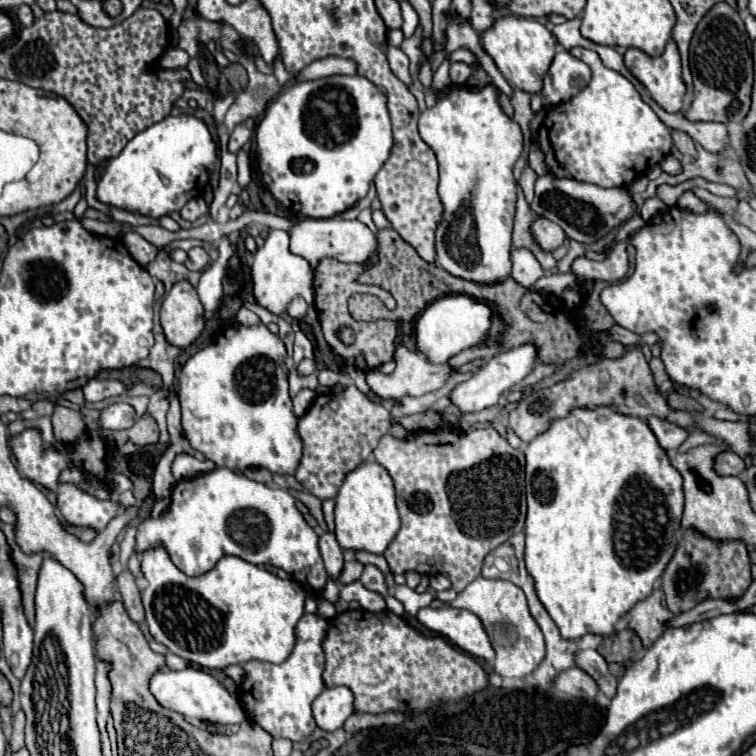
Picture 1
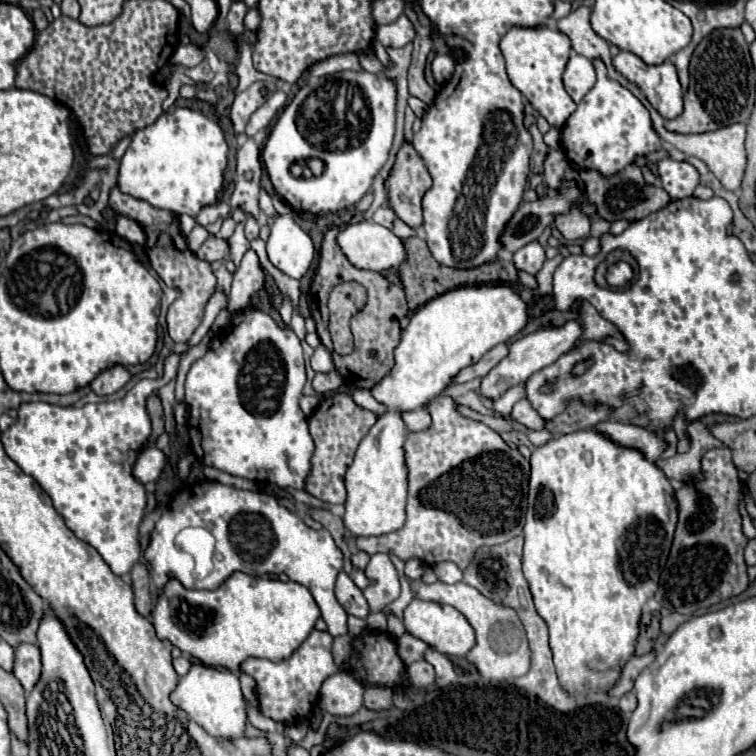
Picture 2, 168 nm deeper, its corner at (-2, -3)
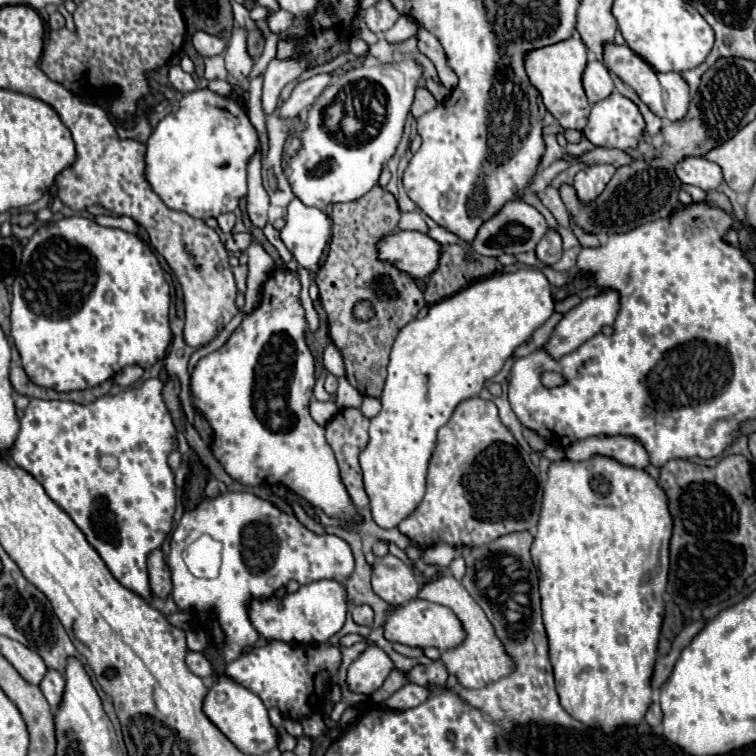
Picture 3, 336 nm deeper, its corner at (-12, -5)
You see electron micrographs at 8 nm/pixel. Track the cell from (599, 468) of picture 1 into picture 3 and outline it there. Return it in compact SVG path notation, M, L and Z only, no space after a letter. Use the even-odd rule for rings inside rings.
M592 456L584 462L572 462L572 460L558 460L552 462L548 468L548 480L544 486L544 500L538 520L538 532L534 536L532 544L532 562L540 572L540 596L542 596L542 616L544 626L550 642L550 662L554 666L554 678L556 678L556 690L560 696L560 704L566 708L568 714L572 714L576 720L584 722L586 726L600 726L606 734L612 734L622 724L638 724L644 718L646 708L650 706L650 676L656 660L656 646L664 616L664 590L668 580L668 564L670 564L670 538L672 538L672 514L668 510L668 496L658 484L656 478L652 478L646 470L624 466L614 458L608 456Z

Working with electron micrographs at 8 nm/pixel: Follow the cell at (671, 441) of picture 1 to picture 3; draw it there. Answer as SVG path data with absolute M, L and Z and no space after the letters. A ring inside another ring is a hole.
M590 436L570 444L564 450L568 460L588 460L592 454L604 454L616 458L626 466L646 468L650 464L650 454L632 436Z

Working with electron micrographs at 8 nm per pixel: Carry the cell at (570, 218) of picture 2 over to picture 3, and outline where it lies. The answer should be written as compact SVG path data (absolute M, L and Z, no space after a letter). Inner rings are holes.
M590 166L590 168L580 170L574 176L574 184L572 184L578 200L582 204L590 204L592 200L596 200L598 194L608 184L608 178L612 178L614 170L616 170L614 166Z

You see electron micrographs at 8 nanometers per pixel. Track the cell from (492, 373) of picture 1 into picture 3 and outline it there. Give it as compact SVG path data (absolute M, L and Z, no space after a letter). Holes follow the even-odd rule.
M602 292L596 298L588 298L586 302L572 308L568 314L562 316L556 330L542 346L542 350L560 360L562 356L578 350L584 342L596 336L602 326L614 324L618 314L618 294L616 292Z

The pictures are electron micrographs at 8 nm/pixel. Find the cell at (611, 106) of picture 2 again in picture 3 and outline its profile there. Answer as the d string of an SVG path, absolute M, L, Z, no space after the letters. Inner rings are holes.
M616 90L592 106L588 124L584 128L584 136L594 146L618 150L638 148L644 132L646 122L638 106Z

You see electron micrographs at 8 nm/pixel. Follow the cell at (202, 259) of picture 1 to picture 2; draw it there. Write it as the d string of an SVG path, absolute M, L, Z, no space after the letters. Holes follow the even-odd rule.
M210 236L210 238L200 246L200 250L196 252L196 256L202 258L202 260L208 260L208 262L224 260L224 258L228 256L228 242L222 240L222 238Z

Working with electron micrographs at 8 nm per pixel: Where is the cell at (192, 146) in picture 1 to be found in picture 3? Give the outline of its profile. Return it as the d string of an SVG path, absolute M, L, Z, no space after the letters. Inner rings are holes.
M194 90L180 100L180 108L158 122L146 142L144 178L150 188L172 210L188 212L194 218L216 218L224 212L234 212L240 198L246 194L246 164L258 146L258 134L248 120L244 104L236 96L218 96L212 90Z

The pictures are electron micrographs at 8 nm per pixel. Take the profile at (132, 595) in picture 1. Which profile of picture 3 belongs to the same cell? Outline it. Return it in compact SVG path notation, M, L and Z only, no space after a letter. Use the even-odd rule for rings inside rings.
M154 550L148 556L148 578L150 578L152 596L158 600L164 600L172 590L172 582L170 582L170 570L164 562L162 550Z

